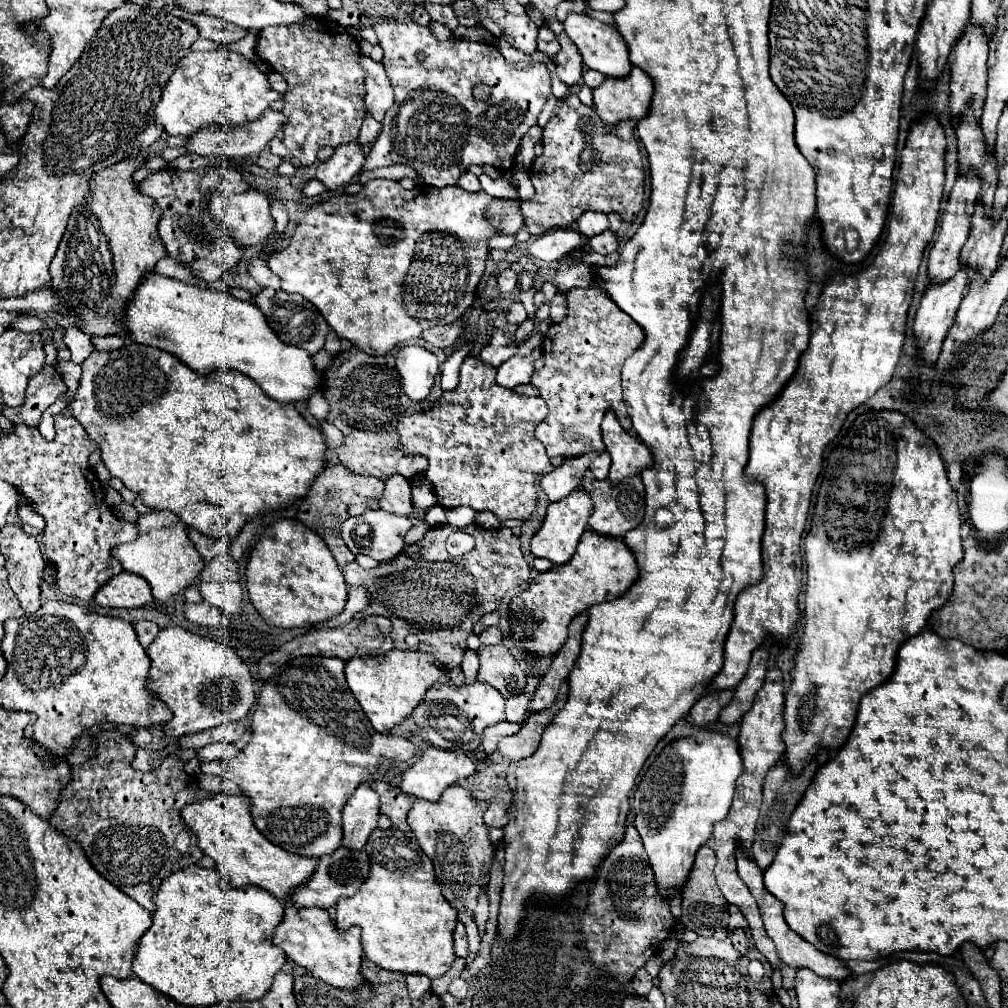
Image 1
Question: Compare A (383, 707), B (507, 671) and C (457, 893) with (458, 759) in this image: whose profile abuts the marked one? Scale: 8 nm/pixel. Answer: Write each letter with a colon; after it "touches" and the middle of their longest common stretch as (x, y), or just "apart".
A: apart
B: apart
C: touches (438, 798)

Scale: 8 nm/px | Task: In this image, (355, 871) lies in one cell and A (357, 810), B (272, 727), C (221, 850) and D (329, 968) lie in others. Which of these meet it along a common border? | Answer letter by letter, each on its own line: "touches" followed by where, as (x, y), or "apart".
A: touches (353, 848)
B: touches (331, 852)
C: touches (305, 881)
D: touches (308, 907)

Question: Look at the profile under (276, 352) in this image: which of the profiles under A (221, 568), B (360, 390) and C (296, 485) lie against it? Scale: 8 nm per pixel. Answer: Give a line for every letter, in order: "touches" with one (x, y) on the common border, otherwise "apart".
A: apart
B: touches (322, 380)
C: touches (212, 370)

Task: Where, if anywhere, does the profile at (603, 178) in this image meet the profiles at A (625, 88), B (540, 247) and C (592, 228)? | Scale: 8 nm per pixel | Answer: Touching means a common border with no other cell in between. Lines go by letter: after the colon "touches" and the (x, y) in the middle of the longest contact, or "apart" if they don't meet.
A: touches (606, 124)
B: touches (551, 229)
C: touches (591, 210)

